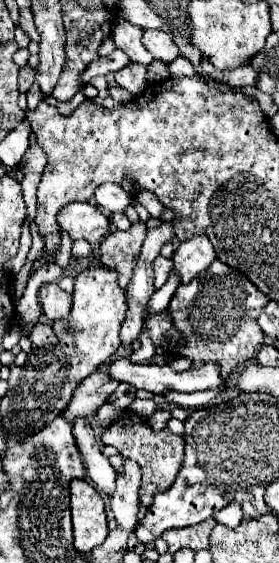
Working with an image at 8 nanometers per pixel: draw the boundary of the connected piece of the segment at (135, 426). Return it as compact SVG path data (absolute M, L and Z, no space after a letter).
M123 411L123 415L119 419L115 419L115 423L109 429L103 431L103 443L117 447L123 457L139 463L139 467L143 471L139 501L145 507L151 507L155 493L167 491L173 485L173 481L181 469L181 463L183 463L183 437L171 433L169 429L155 433L149 429L149 425L141 417L133 415L131 411Z

